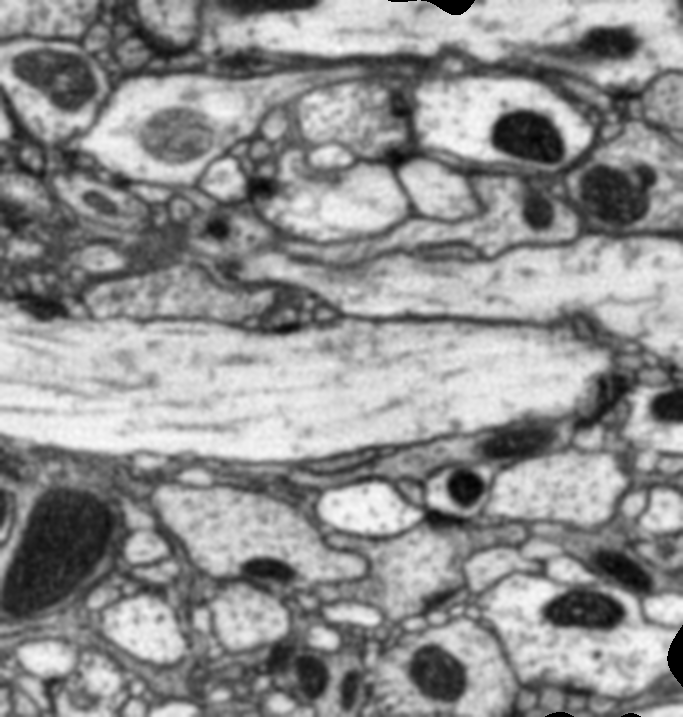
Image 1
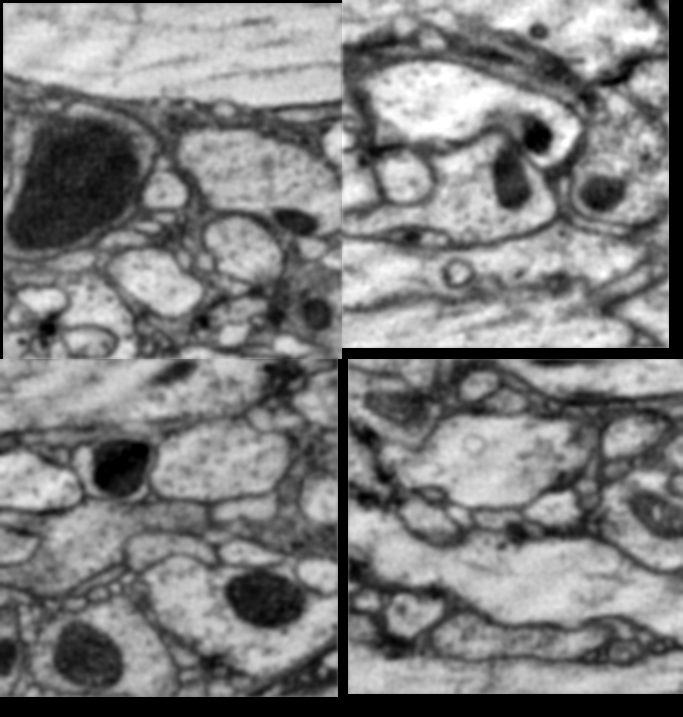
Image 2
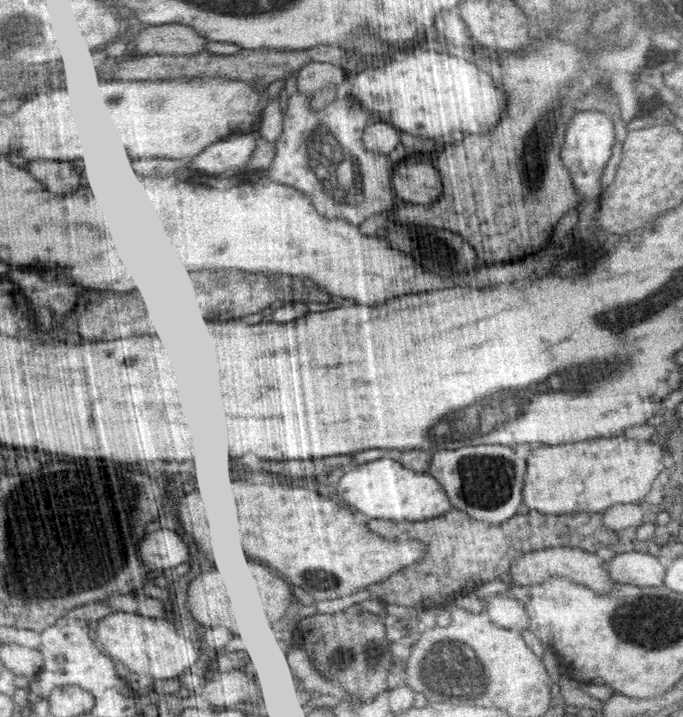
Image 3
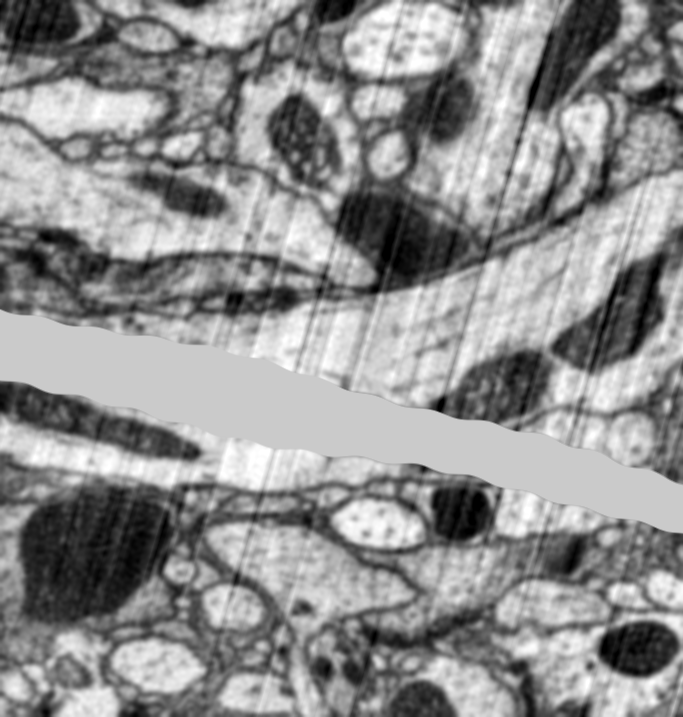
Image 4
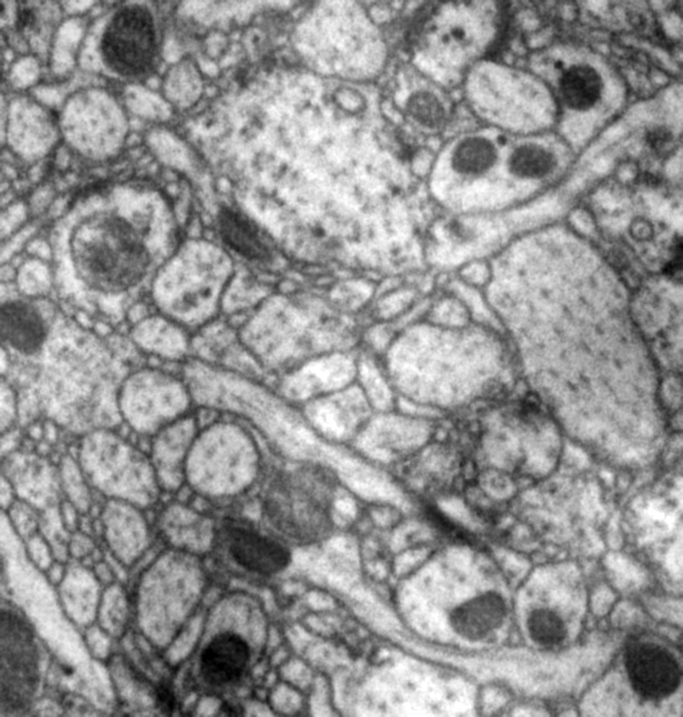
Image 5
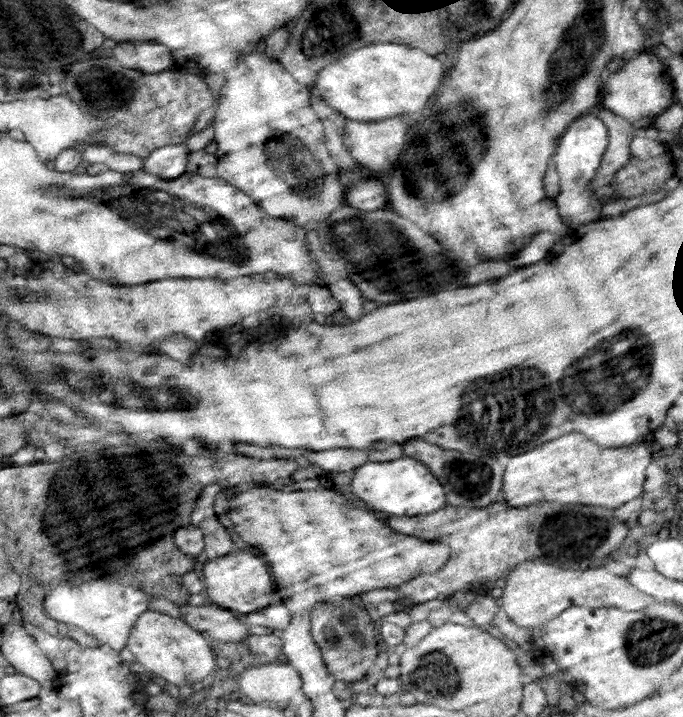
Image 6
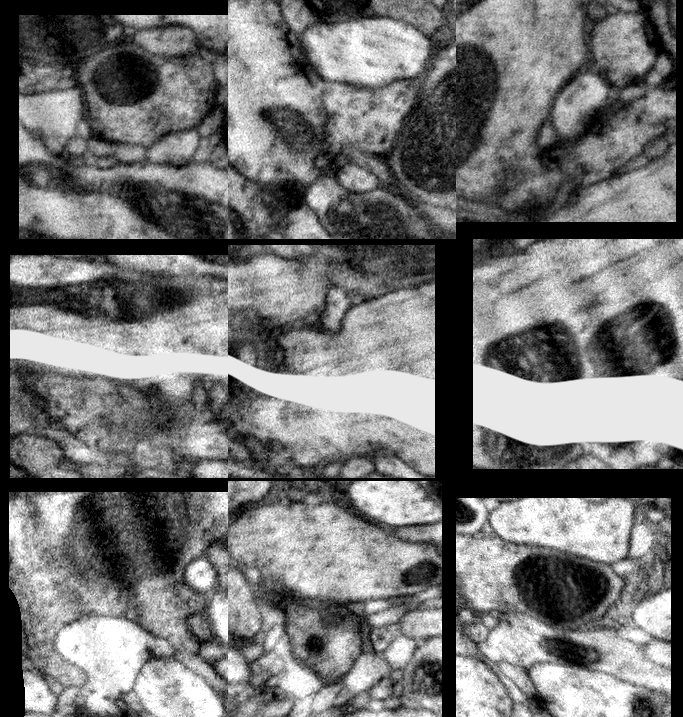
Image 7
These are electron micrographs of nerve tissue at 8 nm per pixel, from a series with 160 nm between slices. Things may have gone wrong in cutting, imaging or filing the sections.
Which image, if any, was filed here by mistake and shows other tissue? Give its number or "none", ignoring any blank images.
5

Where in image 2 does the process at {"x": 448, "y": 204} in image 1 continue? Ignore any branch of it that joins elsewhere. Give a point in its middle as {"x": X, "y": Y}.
{"x": 406, "y": 179}

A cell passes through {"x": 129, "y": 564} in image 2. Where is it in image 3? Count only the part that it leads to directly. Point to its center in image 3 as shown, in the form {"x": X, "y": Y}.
{"x": 581, "y": 567}

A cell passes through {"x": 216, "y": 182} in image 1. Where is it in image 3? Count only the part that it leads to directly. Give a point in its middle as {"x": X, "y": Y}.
{"x": 236, "y": 152}

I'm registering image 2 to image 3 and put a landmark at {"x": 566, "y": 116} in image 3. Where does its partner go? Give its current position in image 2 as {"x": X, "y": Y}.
{"x": 537, "y": 109}

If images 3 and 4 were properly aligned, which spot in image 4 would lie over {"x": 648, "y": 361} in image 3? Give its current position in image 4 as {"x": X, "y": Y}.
{"x": 645, "y": 319}

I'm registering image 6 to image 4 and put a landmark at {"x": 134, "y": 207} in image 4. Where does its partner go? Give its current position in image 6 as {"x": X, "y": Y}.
{"x": 129, "y": 227}

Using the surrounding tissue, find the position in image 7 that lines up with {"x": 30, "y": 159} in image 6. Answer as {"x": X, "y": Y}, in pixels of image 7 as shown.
{"x": 50, "y": 151}

